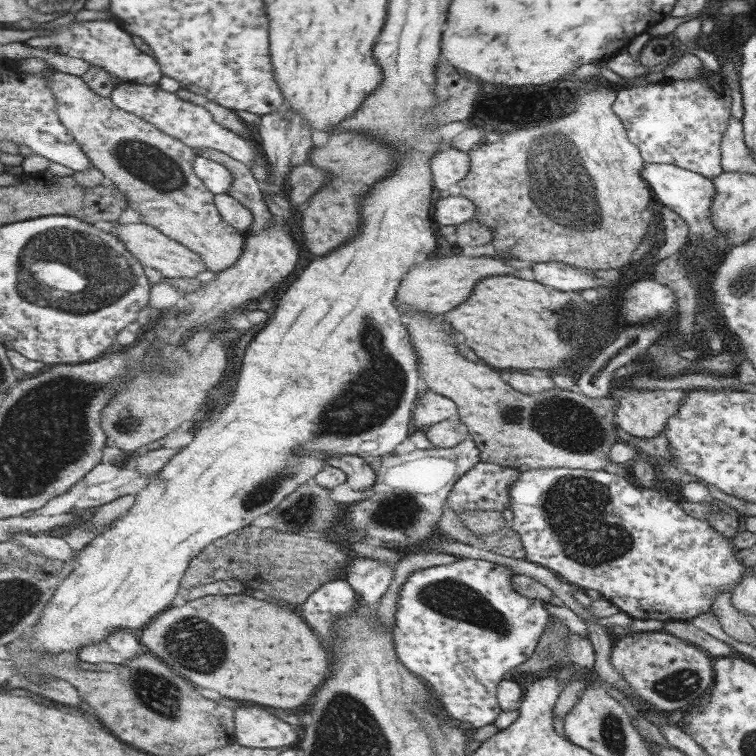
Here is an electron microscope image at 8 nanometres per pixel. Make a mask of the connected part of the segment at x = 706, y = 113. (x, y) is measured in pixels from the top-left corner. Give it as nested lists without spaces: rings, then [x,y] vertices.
[[[702,75],[698,80],[663,80],[645,86],[626,87],[615,94],[611,110],[624,126],[629,142],[639,149],[646,163],[672,164],[712,179],[722,173],[719,143],[730,117],[730,104],[727,107],[723,106],[719,91],[720,82],[723,82],[721,76],[709,78],[709,76]]]

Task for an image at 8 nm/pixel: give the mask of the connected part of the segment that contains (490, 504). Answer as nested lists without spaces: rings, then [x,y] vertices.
[[[487,462],[477,463],[456,480],[456,484],[452,487],[451,494],[446,501],[447,506],[454,513],[462,510],[505,512],[505,509],[509,508],[508,492],[511,490],[512,483],[517,481],[517,476],[519,476],[519,472],[513,468],[505,468],[497,464],[488,464]]]

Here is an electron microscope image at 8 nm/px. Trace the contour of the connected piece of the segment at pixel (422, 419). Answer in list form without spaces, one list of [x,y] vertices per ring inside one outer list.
[[[424,387],[420,389],[420,394],[421,396],[415,400],[416,406],[410,412],[411,430],[427,428],[432,424],[457,417],[457,405],[452,400],[431,390],[424,392]]]

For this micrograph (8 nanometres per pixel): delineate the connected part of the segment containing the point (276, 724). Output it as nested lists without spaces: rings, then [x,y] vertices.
[[[241,706],[234,718],[237,724],[235,742],[247,748],[289,748],[297,734],[283,718],[275,718],[261,706]]]

